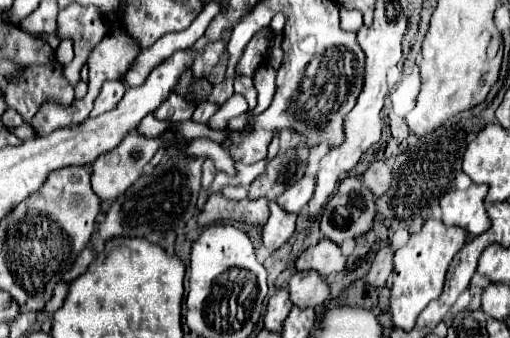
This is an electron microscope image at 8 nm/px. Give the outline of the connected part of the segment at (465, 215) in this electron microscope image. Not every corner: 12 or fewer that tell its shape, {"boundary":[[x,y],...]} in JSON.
{"boundary":[[487,185],[441,197],[443,223],[481,235],[491,227]]}

